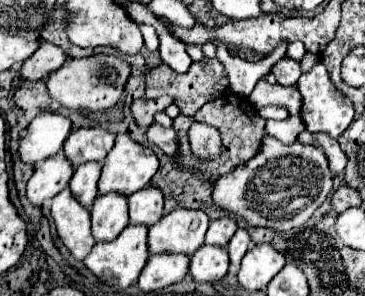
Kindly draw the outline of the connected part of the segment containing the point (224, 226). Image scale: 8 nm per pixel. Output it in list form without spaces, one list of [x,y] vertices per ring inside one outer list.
[[[221,217],[211,221],[207,235],[205,235],[205,243],[207,245],[217,245],[217,247],[227,247],[229,239],[235,235],[237,231],[237,223],[231,217]]]

